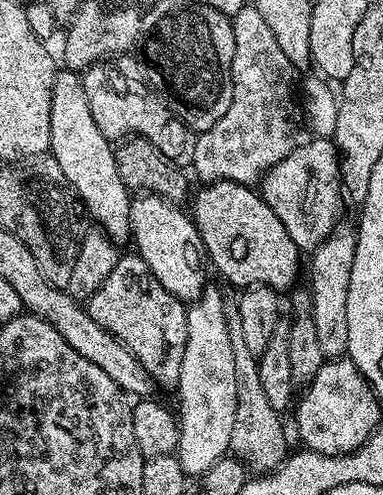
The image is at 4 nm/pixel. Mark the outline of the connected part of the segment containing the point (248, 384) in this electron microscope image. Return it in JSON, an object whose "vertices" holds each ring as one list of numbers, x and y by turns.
{"vertices":[[235,311,228,313,230,342,234,349,235,386,237,407,234,412,234,429,231,432,229,450,231,456,240,458,253,474,263,475,278,468,289,456,288,437,284,434,282,414,274,411,266,400,266,391,260,379,260,362,246,347,246,339,241,335,242,323]]}

